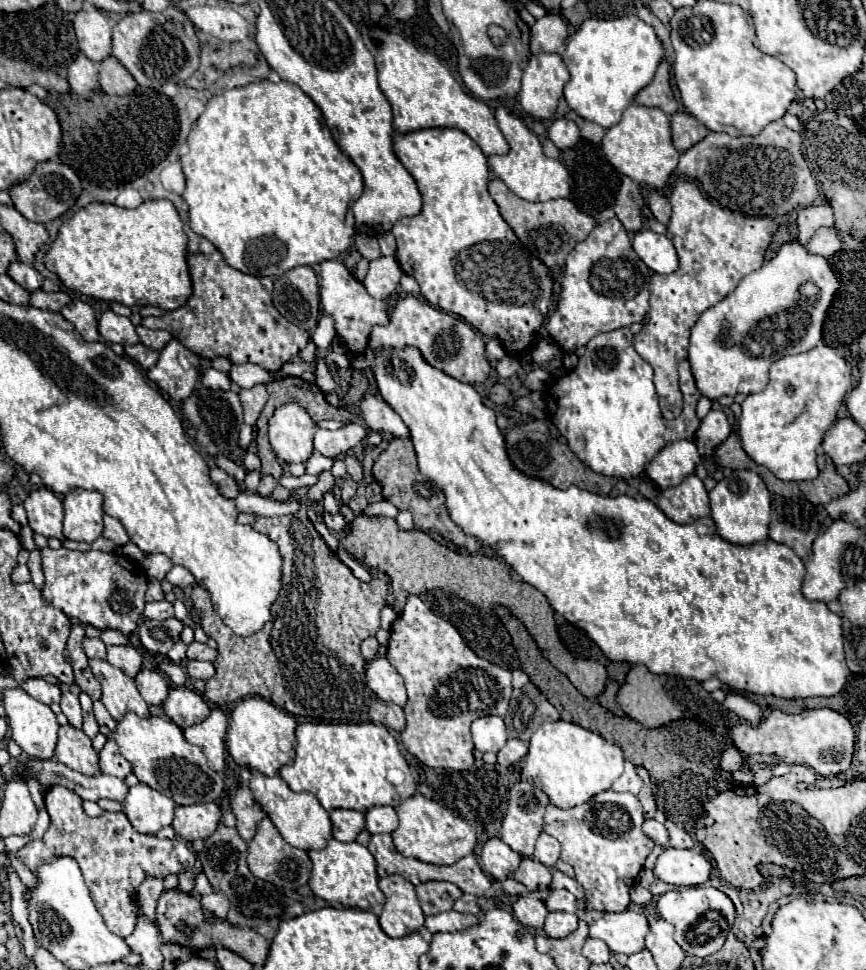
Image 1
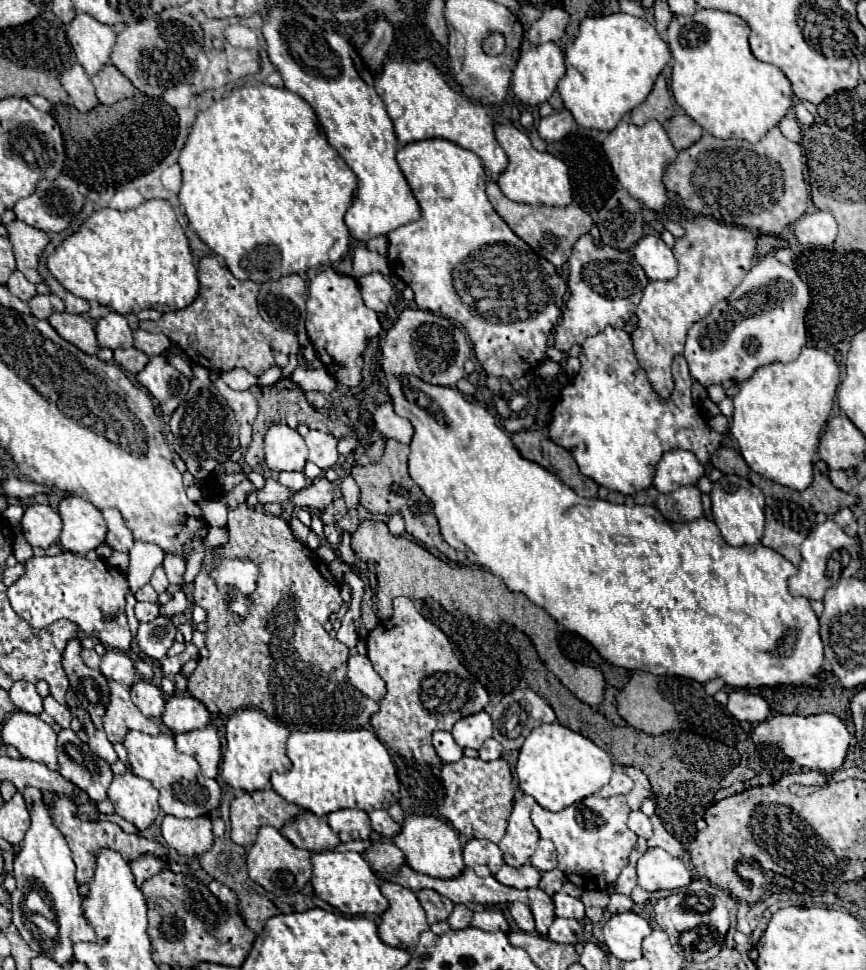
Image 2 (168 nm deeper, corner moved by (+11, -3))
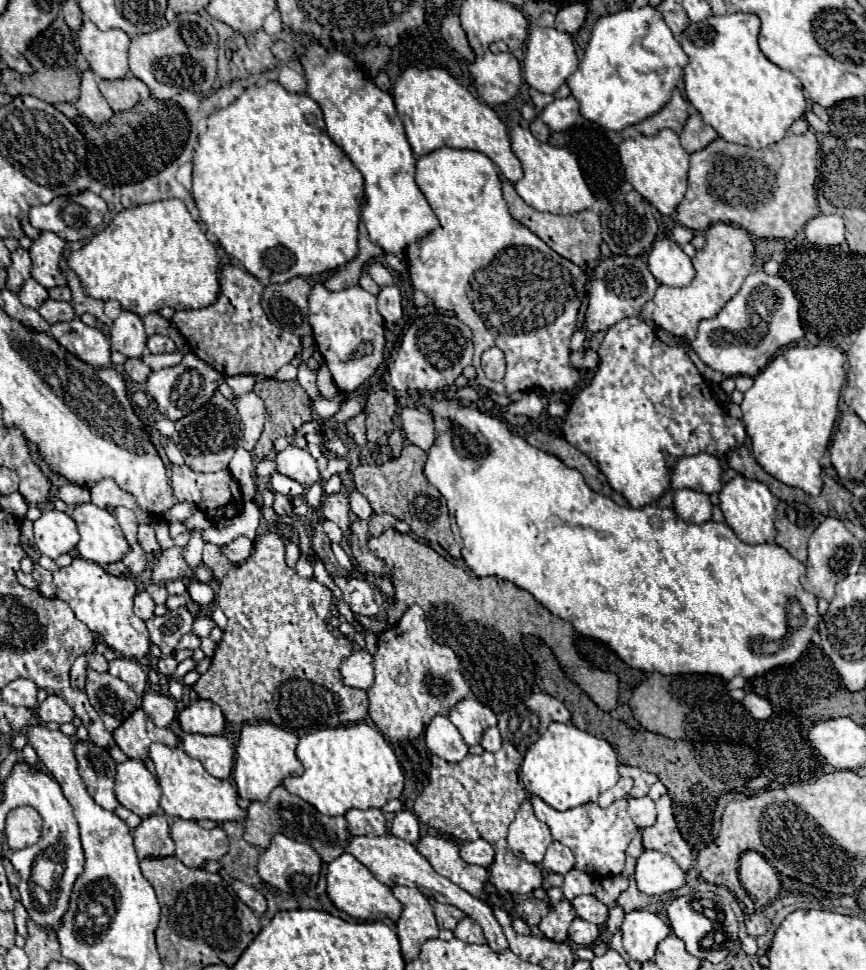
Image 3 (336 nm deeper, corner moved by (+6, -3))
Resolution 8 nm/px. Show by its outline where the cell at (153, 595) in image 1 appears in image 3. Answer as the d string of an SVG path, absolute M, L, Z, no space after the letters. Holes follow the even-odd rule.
M152 583L152 585L146 587L146 591L150 593L150 597L154 599L156 605L164 605L166 599L168 599L168 591L166 591L164 585L154 585L154 583Z

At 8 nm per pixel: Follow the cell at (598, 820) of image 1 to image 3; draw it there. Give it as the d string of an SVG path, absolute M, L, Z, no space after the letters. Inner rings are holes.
M536 795L530 797L530 803L536 819L544 821L550 827L552 837L572 849L576 857L576 869L594 877L620 875L624 871L624 851L638 833L638 827L632 823L632 819L628 819L626 799L614 801L606 809L602 809L598 803L586 803L568 811L556 811Z

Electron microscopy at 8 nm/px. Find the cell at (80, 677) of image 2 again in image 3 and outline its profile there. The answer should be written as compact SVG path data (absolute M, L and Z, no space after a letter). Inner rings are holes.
M88 669L86 695L108 731L118 729L142 705L142 699L124 681L92 669Z

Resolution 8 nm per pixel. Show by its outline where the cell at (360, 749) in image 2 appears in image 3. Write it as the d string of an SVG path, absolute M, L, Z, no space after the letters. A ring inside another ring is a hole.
M366 723L308 733L300 739L296 755L304 765L304 775L286 777L284 787L324 815L346 815L354 807L384 807L390 799L400 797L404 787L404 775L392 747L378 729Z

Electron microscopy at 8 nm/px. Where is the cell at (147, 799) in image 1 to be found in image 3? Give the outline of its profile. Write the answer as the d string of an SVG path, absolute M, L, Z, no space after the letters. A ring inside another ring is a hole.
M126 759L124 763L118 763L114 791L118 801L142 819L158 811L162 791L152 773L140 761Z

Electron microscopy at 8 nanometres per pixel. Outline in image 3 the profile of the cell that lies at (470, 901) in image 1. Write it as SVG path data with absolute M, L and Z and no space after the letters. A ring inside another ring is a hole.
M464 917L458 927L454 929L454 935L460 939L460 941L466 941L466 943L478 943L478 945L484 945L486 943L486 937L482 933L482 927L470 919L470 917Z

